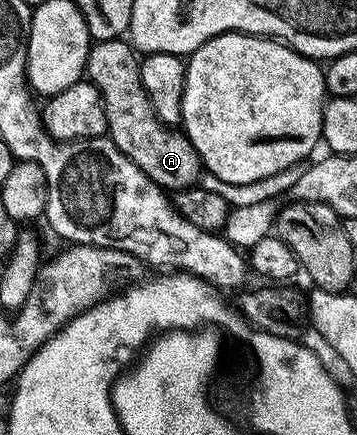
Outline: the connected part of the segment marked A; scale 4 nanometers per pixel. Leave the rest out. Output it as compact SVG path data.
M122 38L95 41L86 61L85 77L102 97L109 141L114 142L128 160L137 164L155 184L170 192L183 190L199 181L204 167L196 148L192 148L185 133L163 126L154 115L144 92L139 55L129 41Z

